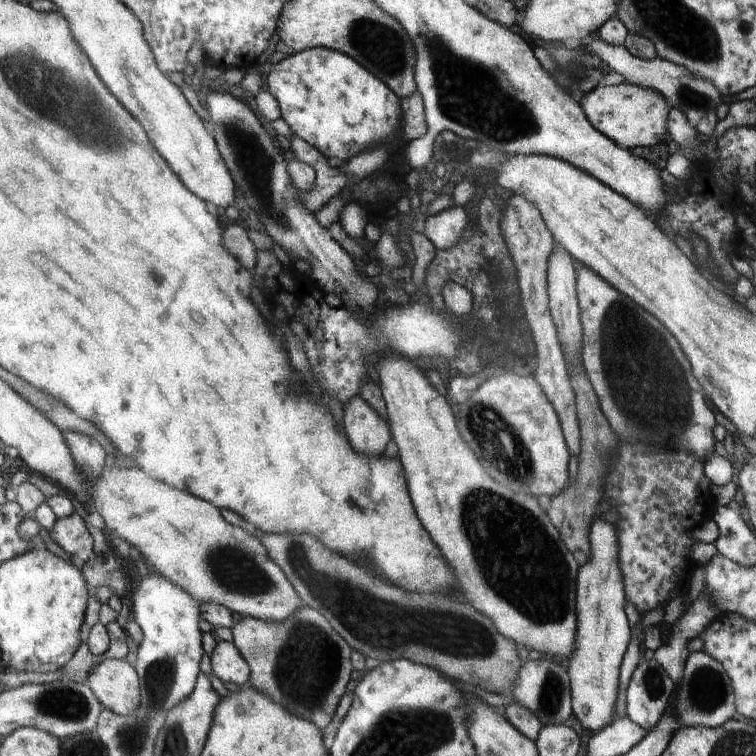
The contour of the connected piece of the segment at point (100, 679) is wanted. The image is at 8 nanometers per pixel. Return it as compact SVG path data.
M125 659L102 660L91 669L87 685L111 714L130 715L141 704L140 674Z

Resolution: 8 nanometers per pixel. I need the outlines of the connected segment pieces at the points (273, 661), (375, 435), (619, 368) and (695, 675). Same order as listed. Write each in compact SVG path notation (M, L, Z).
M303 606L280 623L244 617L232 628L237 646L252 670L250 684L266 697L274 696L278 704L290 708L294 716L314 720L326 728L352 676L350 646L336 634L329 621L315 609Z
M360 396L348 404L344 428L346 436L350 436L350 444L366 456L382 456L386 444L390 442L388 426Z
M586 267L576 270L576 274L577 298L583 329L583 370L612 431L622 441L633 441L645 445L648 449L657 450L658 453L685 451L697 457L697 460L706 460L708 454L715 450L716 438L712 430L718 422L677 338L656 317L614 289L592 269Z
M703 651L690 653L677 694L677 714L681 725L690 727L718 727L731 720L735 710L735 695L724 668Z

